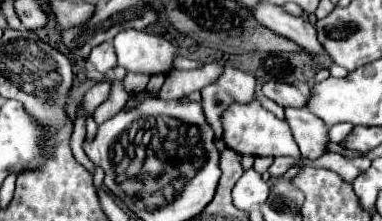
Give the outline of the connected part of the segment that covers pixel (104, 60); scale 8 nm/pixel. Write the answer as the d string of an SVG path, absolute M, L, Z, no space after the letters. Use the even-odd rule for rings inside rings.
M103 42L103 44L95 46L95 48L91 50L91 54L87 56L87 64L93 66L93 68L95 68L97 72L101 72L101 74L111 72L111 70L117 66L113 44L111 44L111 42Z

